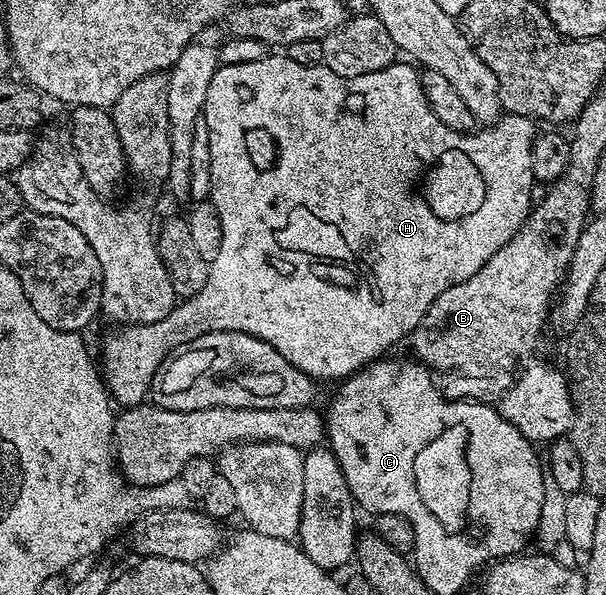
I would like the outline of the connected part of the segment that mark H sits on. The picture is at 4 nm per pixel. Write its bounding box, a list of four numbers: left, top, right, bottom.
[107,53,535,405]

